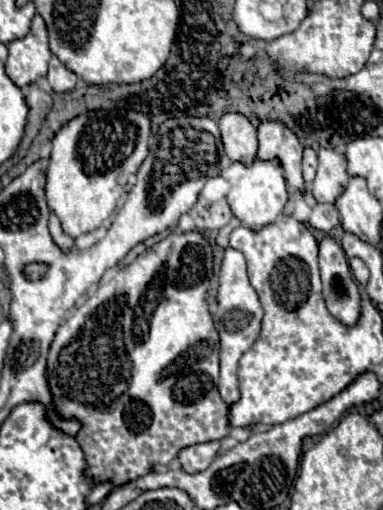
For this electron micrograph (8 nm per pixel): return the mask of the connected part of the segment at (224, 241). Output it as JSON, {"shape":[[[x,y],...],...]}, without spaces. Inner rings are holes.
{"shape":[[[231,220],[231,225],[224,226],[217,235],[216,243],[223,250],[229,246],[229,235],[232,232],[233,226],[239,226],[239,222]]]}

